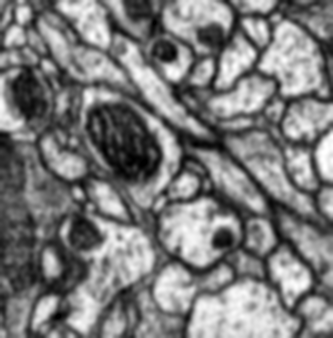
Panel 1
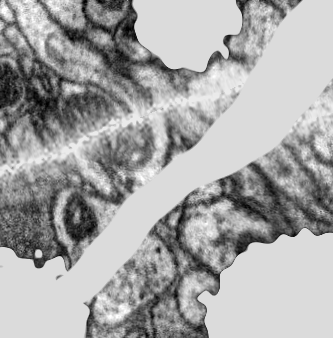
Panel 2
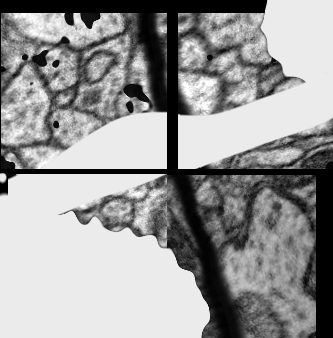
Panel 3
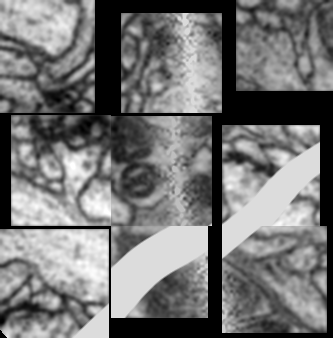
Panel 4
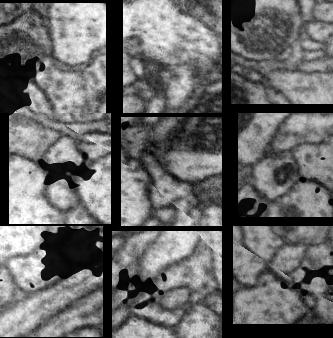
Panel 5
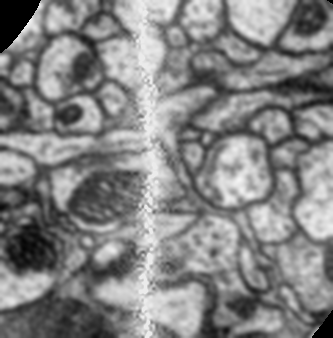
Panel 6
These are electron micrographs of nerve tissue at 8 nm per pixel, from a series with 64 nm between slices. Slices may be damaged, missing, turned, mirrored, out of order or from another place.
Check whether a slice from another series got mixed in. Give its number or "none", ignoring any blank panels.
4

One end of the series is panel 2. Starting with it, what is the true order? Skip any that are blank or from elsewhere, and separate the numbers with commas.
2, 1, 6, 5, 3

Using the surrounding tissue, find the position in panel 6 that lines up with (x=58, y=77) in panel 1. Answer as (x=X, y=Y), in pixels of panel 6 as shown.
(x=30, y=217)

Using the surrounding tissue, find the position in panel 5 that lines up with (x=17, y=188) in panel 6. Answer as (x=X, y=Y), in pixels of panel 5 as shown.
(x=299, y=85)

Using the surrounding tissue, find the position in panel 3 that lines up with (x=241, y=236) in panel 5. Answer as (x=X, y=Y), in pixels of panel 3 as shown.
(x=57, y=144)

